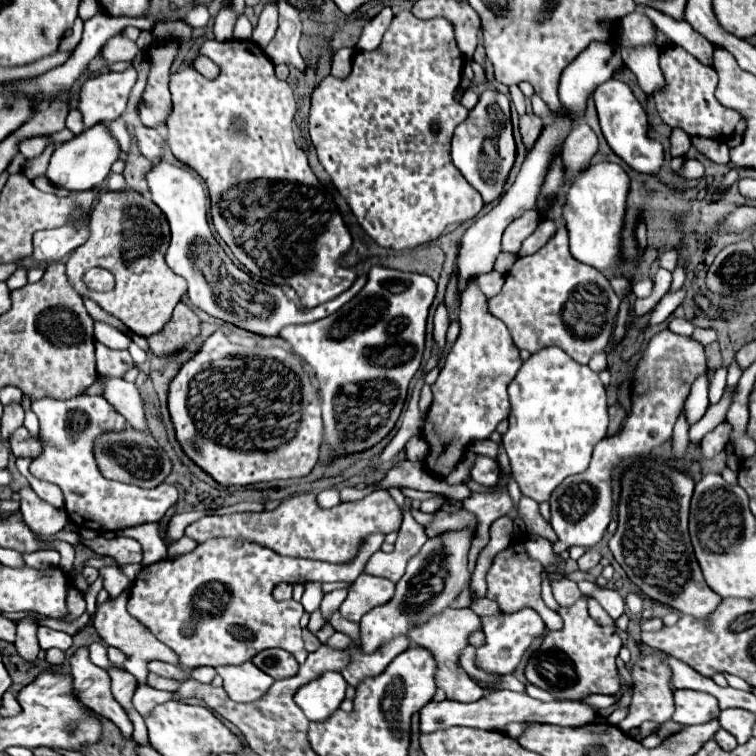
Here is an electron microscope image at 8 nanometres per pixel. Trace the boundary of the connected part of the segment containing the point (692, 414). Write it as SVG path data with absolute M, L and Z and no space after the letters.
M701 375L693 387L691 387L691 393L689 397L685 399L685 419L689 425L697 423L705 411L709 407L709 399L707 399L707 377Z

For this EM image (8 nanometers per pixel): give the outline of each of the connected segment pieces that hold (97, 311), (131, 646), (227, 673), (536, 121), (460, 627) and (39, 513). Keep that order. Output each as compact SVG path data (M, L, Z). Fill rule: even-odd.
M87 303L87 311L89 311L89 315L95 319L95 321L103 321L103 323L111 323L113 327L117 327L117 329L121 329L123 333L127 333L127 327L119 321L119 319L115 319L113 315L109 315L109 313L105 313L99 305L95 305L95 303Z
M121 593L117 599L109 599L107 603L103 603L99 607L97 617L95 617L95 623L93 623L105 645L117 647L125 655L129 655L129 661L123 665L123 669L127 669L139 683L143 683L143 673L147 673L147 669L145 669L147 661L159 659L159 661L165 661L165 663L171 663L171 665L177 665L179 667L179 655L175 655L167 645L163 645L161 641L157 641L143 623L139 623L137 619L133 619L127 613L125 603L127 603L127 593Z
M251 661L243 665L225 665L217 667L217 673L223 677L223 689L233 701L255 701L261 699L269 687L275 683L267 673L257 669Z
M523 115L521 121L519 121L519 131L521 131L521 139L523 139L523 145L527 149L531 149L543 129L543 121L537 117L537 115Z
M463 607L463 609L447 609L441 615L429 619L425 625L421 627L413 627L409 637L415 645L419 647L427 647L435 659L437 659L437 673L435 673L435 683L439 689L445 691L447 699L453 701L463 701L463 703L471 703L479 700L483 695L481 687L463 671L463 667L459 667L459 655L461 651L469 645L469 635L473 631L481 631L481 617L475 615L475 611L471 607Z
M23 489L19 495L23 519L39 537L53 537L69 521L65 511L59 511L57 507L41 501L33 489Z

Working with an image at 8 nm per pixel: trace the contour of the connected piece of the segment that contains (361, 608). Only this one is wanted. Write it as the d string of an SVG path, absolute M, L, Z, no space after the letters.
M363 571L359 575L359 579L351 583L349 595L341 603L339 613L349 621L359 623L359 619L369 609L373 609L375 605L387 603L391 597L393 597L393 583L389 579L375 577L375 575L369 575Z

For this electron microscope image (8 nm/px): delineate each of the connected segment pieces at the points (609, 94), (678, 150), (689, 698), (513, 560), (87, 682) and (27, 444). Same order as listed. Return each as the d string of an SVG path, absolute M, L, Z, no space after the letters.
M609 79L599 87L599 93L593 93L593 101L599 115L603 137L607 139L613 153L619 155L631 169L639 173L647 173L647 175L657 173L665 163L663 145L657 139L649 137L647 115L639 105L639 101L635 99L635 95L631 93L631 89L619 79Z
M673 129L671 131L671 155L677 157L677 155L685 155L691 147L691 139L689 135L683 131L683 129Z
M673 689L675 715L673 719L683 725L699 725L719 717L717 699L709 693L699 693L691 689Z
M519 537L517 543L513 541L505 551L501 551L493 559L493 565L487 573L487 597L495 599L503 613L513 613L513 611L519 611L521 607L531 607L531 609L539 611L541 619L547 623L547 629L559 631L563 621L541 599L541 571L543 571L543 567L539 561L533 561L527 557L523 541L525 541L525 537Z
M79 647L69 657L69 665L71 665L71 675L75 679L75 693L79 695L79 699L89 709L93 709L97 715L107 717L115 725L119 725L119 729L123 731L125 737L131 737L133 725L127 717L127 713L123 711L123 707L111 695L109 673L91 663L89 649Z
M19 427L9 439L9 447L15 457L35 457L41 451L41 441L33 439L25 427Z

